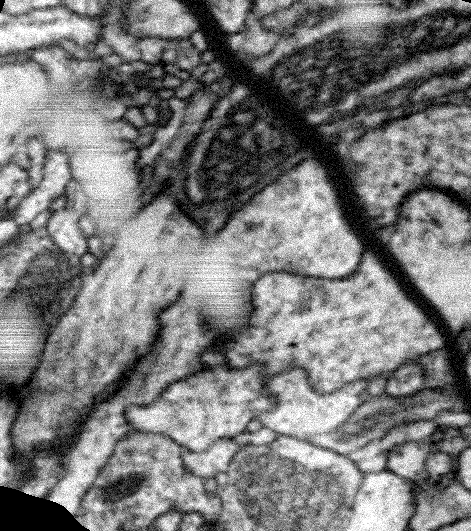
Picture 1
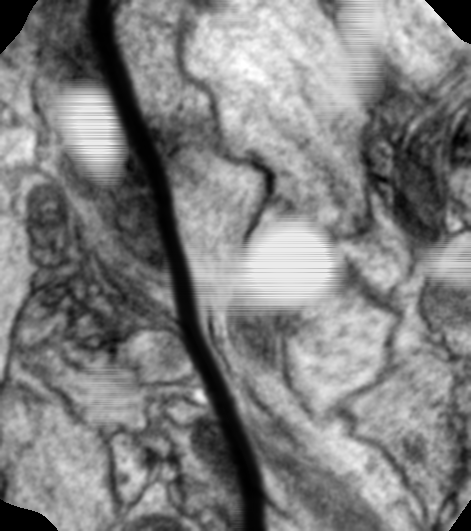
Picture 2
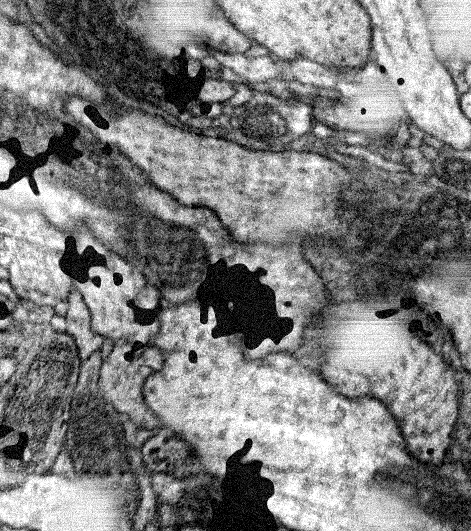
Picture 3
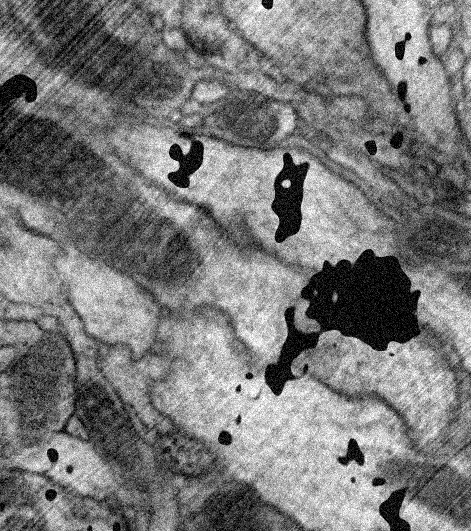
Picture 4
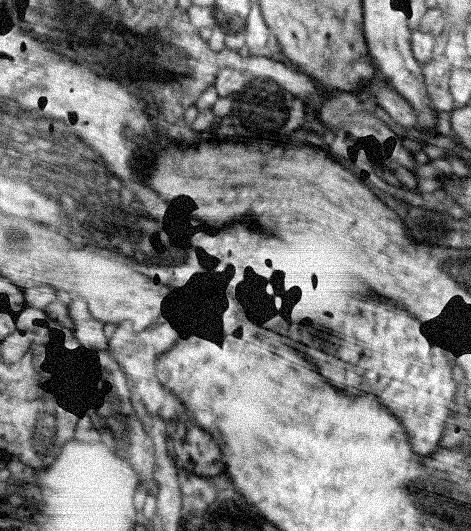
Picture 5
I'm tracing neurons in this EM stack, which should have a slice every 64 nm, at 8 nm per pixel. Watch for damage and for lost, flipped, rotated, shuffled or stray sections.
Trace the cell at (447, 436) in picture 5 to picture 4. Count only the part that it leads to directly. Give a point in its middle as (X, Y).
(454, 435)

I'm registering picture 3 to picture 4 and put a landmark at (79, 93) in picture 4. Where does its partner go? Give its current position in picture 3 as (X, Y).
(92, 86)

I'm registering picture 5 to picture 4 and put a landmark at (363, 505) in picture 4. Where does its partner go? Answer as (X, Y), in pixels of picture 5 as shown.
(362, 524)

